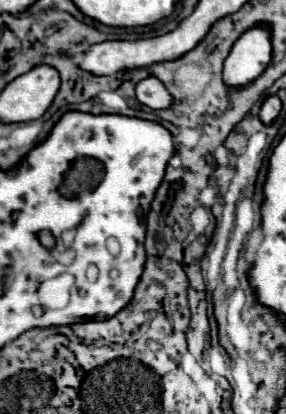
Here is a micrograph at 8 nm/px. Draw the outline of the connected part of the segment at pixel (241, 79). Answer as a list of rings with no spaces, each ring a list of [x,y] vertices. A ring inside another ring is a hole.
[[[256,24],[248,28],[232,46],[224,60],[224,82],[228,86],[244,86],[264,72],[270,62],[270,28]]]

